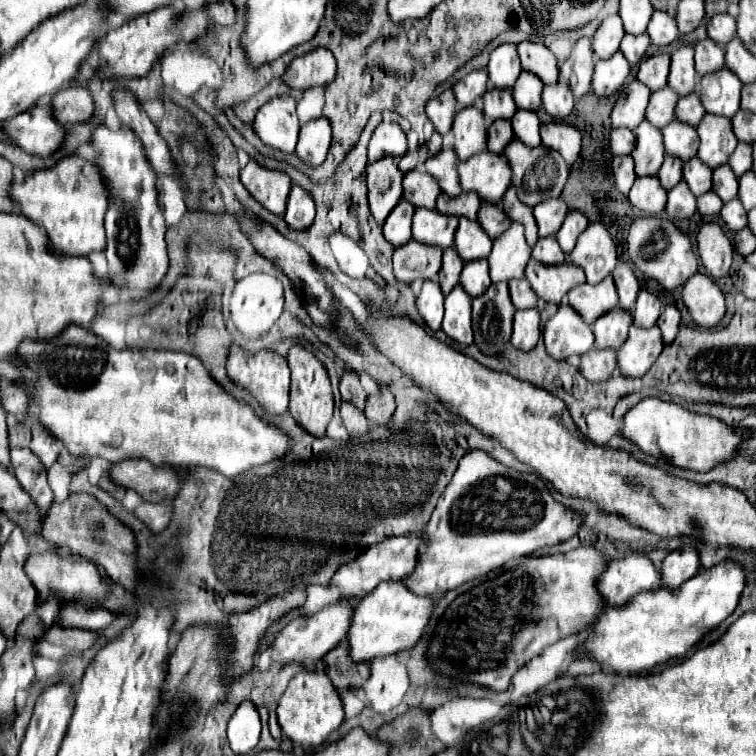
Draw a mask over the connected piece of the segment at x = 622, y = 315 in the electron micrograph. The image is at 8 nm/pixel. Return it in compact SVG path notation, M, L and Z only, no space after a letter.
M621 308L609 310L607 314L599 316L593 324L595 348L619 348L627 338L631 324L631 312L621 312Z

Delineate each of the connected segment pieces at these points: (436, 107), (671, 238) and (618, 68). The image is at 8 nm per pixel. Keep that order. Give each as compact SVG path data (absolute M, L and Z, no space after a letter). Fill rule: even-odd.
M451 88L441 92L437 98L429 100L427 104L427 116L435 124L435 130L443 136L451 130L455 112L457 112L457 104L455 104L455 96L451 96Z
M645 216L633 220L627 236L629 256L635 262L635 266L649 278L655 278L663 290L673 292L679 284L687 282L699 268L699 258L693 252L693 244L689 236L685 236L671 220L657 218L657 216Z
M615 52L609 60L599 60L595 64L593 74L593 92L597 96L611 96L615 94L629 76L631 66L621 52Z

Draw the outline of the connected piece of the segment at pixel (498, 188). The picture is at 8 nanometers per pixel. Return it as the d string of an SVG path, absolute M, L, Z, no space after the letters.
M481 152L465 162L459 162L459 180L463 190L477 192L481 200L501 202L505 190L511 184L511 166L503 154Z

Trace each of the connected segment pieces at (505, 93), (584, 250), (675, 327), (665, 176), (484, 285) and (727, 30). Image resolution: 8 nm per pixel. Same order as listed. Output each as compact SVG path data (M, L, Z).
M493 88L483 96L483 112L489 120L499 118L511 118L515 114L515 100L511 96L511 90L505 88Z
M589 224L579 236L575 250L569 254L569 260L585 270L589 284L597 284L609 276L615 268L615 258L615 242L603 224Z
M667 304L665 310L659 316L659 322L657 322L657 326L663 332L663 342L665 344L675 340L675 336L679 332L679 324L681 324L681 312L673 304Z
M665 156L665 162L663 162L657 176L659 176L663 188L669 190L669 188L677 186L681 182L681 178L683 178L683 162L675 160L675 156Z
M473 260L471 264L465 264L459 282L473 298L479 296L479 292L485 292L491 286L491 278L487 276L487 260Z
M715 14L707 24L707 34L719 46L727 44L727 40L735 38L735 18L731 14Z

